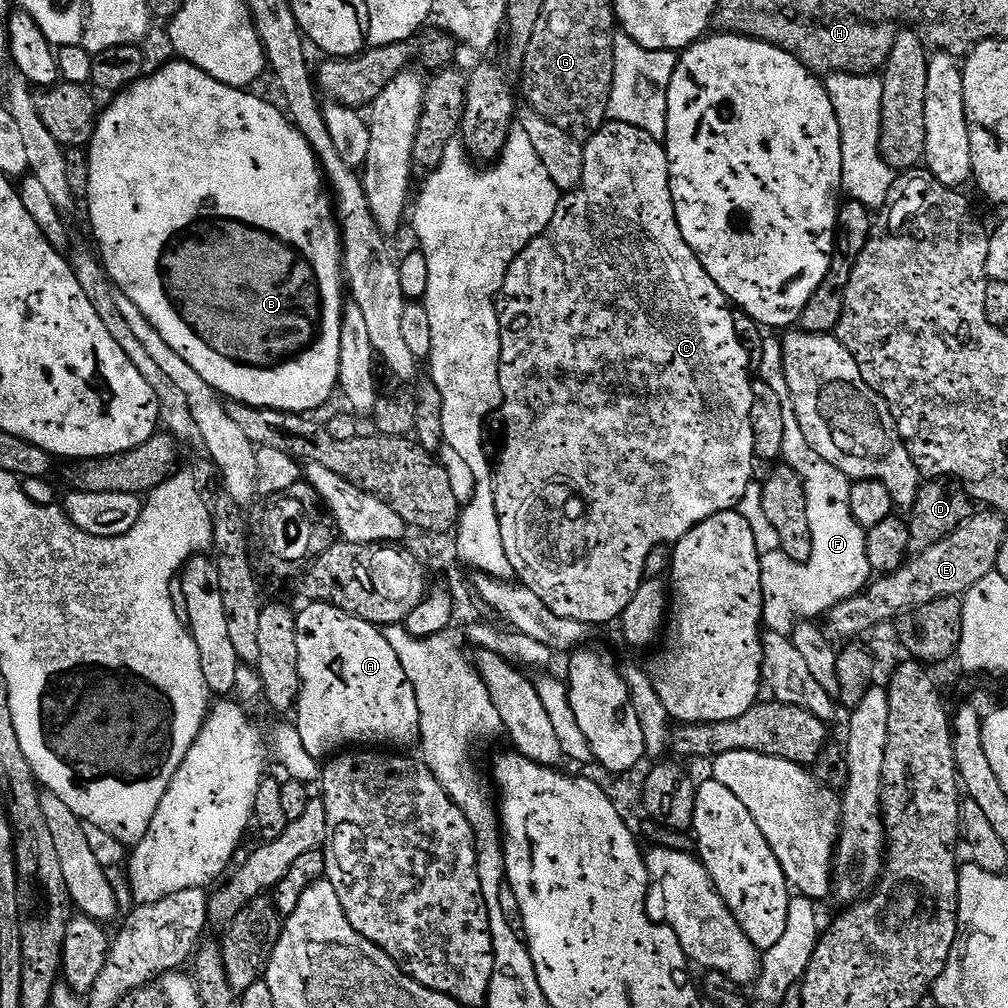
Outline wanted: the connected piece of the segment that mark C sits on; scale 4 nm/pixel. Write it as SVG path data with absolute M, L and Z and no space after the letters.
M609 119L599 128L590 139L583 141L584 145L584 165L582 166L582 182L573 192L565 192L561 195L558 202L558 210L554 210L554 218L550 226L538 238L534 238L514 258L510 270L504 279L504 285L500 287L498 297L498 311L500 313L500 385L502 386L502 413L504 412L504 449L500 452L500 465L497 463L494 468L494 483L496 486L496 509L500 515L500 525L502 526L502 546L506 546L506 558L510 558L515 579L524 584L558 618L570 618L574 622L582 622L589 626L595 624L608 624L619 621L626 606L630 606L630 598L638 590L638 586L646 578L644 567L646 566L646 554L654 550L654 546L659 544L675 545L694 526L706 522L706 518L714 518L714 514L733 511L739 505L740 499L746 494L746 490L754 482L752 476L752 464L756 460L754 450L754 430L752 429L752 382L753 373L749 369L749 362L746 350L742 348L742 342L738 340L737 331L734 330L733 309L730 301L724 295L723 290L706 274L702 262L690 250L686 238L682 238L682 230L678 226L678 218L674 210L674 202L670 194L670 174L668 173L668 150L661 141L650 138L646 130L638 130L638 126L630 126L626 122L618 122Z

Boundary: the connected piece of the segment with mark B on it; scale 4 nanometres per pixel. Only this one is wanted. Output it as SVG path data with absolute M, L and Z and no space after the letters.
M176 58L173 61L173 64L168 64L165 68L158 69L157 72L149 71L130 85L129 88L111 97L112 105L105 112L103 109L99 113L96 129L92 135L92 142L86 149L88 161L90 162L90 186L88 187L86 203L88 203L88 216L92 219L92 232L96 235L97 242L100 243L98 256L103 263L104 271L107 272L111 283L126 298L130 298L130 302L134 302L134 306L138 306L139 315L148 318L154 329L158 330L158 334L166 340L167 345L180 358L184 358L221 397L246 406L269 408L274 411L301 414L315 413L315 408L322 407L331 398L332 392L334 396L340 383L338 378L338 354L342 350L342 314L346 303L346 281L344 279L344 258L340 247L340 229L336 222L334 201L331 195L326 194L326 181L324 173L320 171L320 162L316 159L310 142L306 142L306 138L296 129L296 125L292 123L291 119L281 109L280 113L270 101L255 96L255 91L226 86L222 82L210 78L205 72L195 68L193 64L187 64L185 60Z

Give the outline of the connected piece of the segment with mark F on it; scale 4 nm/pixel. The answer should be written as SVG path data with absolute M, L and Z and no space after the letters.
M782 399L782 418L786 422L786 435L782 438L782 460L802 478L806 490L806 518L810 518L812 557L807 564L796 564L786 555L781 555L780 568L771 568L768 562L761 563L763 594L763 627L791 637L798 621L815 621L831 608L857 596L864 591L873 575L870 558L866 558L865 529L850 510L850 490L853 481L842 470L830 466L806 442L806 434L798 426L791 400Z

